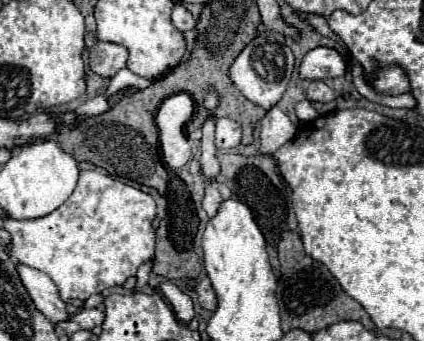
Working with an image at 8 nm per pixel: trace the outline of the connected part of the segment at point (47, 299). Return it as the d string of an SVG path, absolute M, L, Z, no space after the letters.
M17 266L19 270L19 276L21 276L21 282L23 286L27 288L31 300L35 302L37 310L47 318L51 320L53 324L59 324L59 322L65 322L69 318L67 314L67 306L65 302L61 300L59 296L59 290L57 286L53 284L53 280L49 276L45 276L43 272L35 270L35 268L29 268L29 266Z

